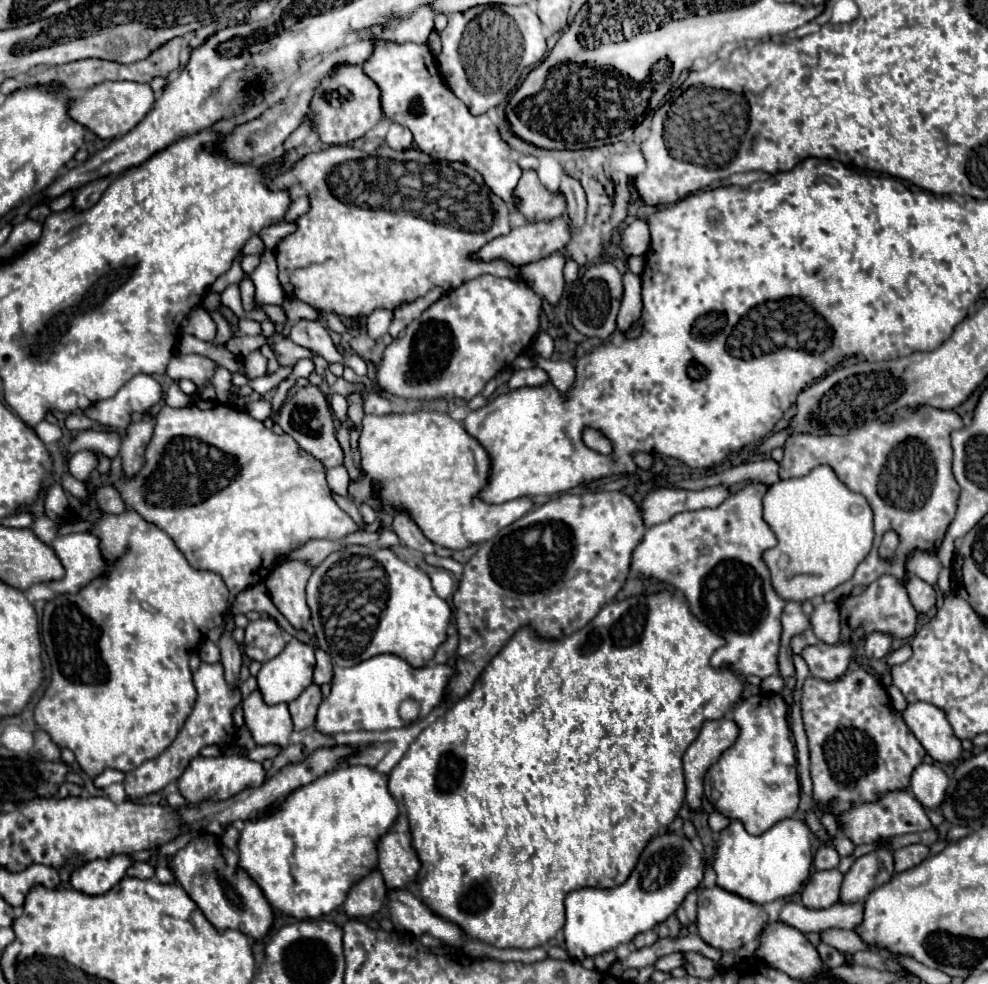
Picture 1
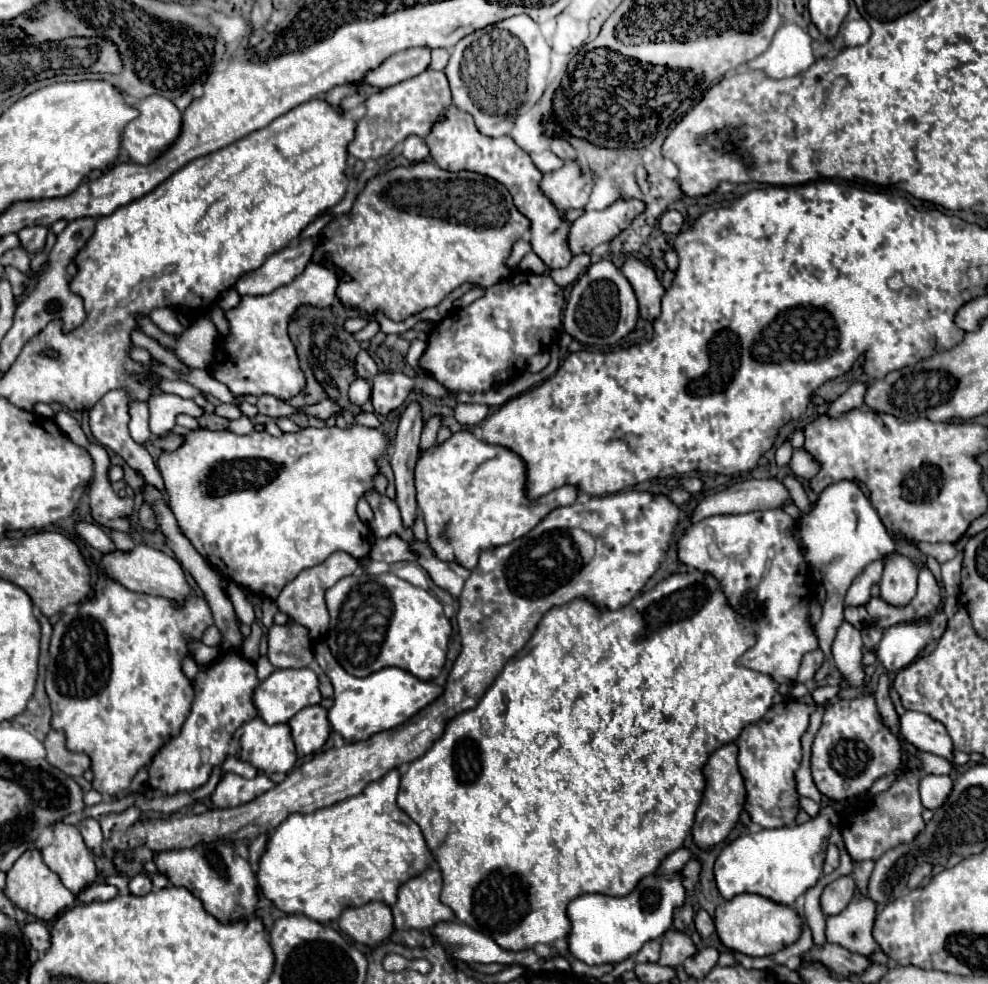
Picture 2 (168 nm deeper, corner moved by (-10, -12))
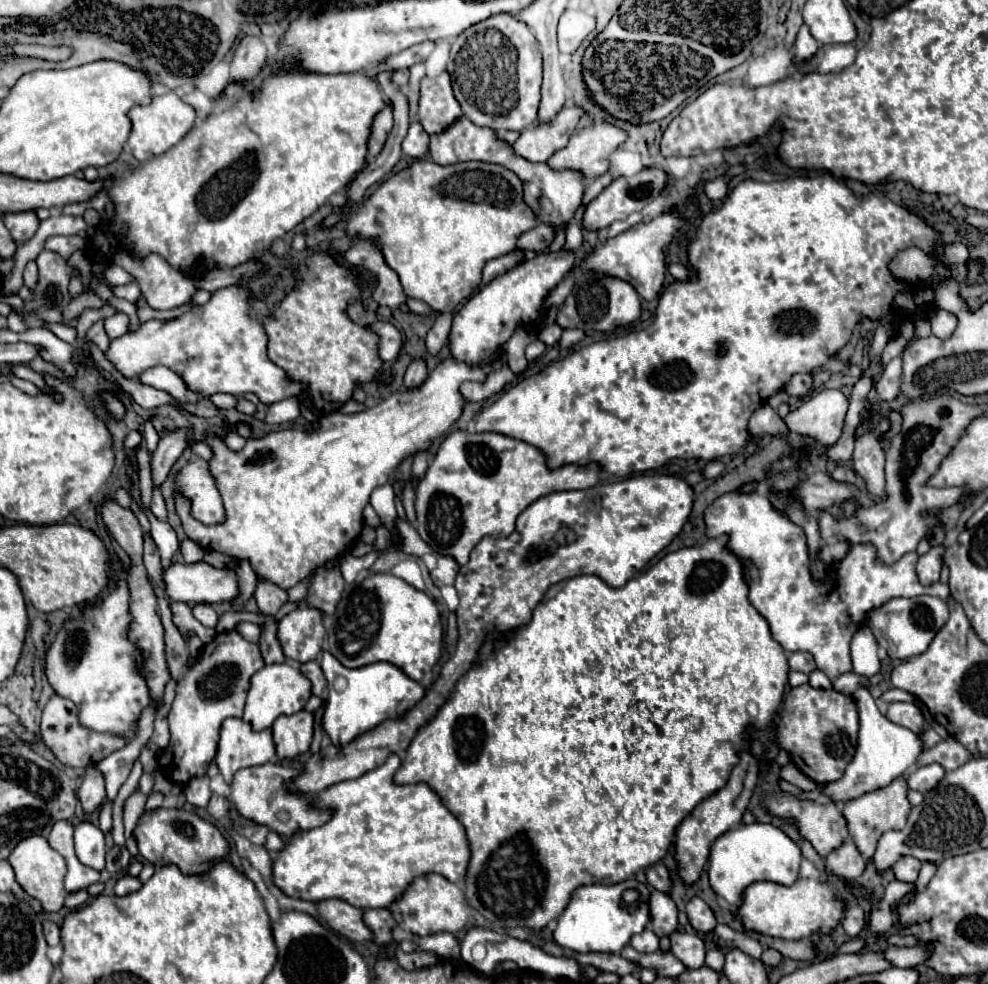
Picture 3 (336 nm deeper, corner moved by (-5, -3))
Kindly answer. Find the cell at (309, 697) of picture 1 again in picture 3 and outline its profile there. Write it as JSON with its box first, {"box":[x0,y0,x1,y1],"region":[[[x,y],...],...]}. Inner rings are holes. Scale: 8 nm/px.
{"box":[273,709,315,759],"region":[[[305,709],[293,715],[281,715],[281,719],[273,723],[273,741],[279,759],[293,759],[307,753],[313,739],[313,725],[315,715]]]}

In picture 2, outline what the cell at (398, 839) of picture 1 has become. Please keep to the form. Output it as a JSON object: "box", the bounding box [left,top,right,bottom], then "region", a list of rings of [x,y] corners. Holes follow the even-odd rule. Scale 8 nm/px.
{"box":[392,866,454,930],"region":[[[438,866],[408,880],[398,890],[398,902],[392,906],[396,930],[430,930],[438,922],[448,922],[454,912],[440,902],[442,874]]]}

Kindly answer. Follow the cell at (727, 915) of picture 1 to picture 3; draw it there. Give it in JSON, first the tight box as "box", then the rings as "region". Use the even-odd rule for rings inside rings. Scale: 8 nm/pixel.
{"box":[733,879,847,939],"region":[[[799,879],[789,887],[759,881],[751,883],[741,897],[741,905],[735,909],[733,919],[743,925],[745,931],[761,933],[767,937],[781,939],[803,939],[817,931],[829,933],[835,925],[841,923],[847,905],[837,899],[837,889],[827,881],[819,879]]]}

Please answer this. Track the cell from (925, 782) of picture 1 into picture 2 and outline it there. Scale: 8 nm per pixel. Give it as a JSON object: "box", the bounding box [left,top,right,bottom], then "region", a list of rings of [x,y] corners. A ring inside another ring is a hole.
{"box":[920,774,952,810],"region":[[[926,774],[920,780],[920,798],[924,808],[928,810],[936,810],[944,804],[944,800],[948,798],[952,788],[952,778],[950,776],[934,776],[934,774]]]}

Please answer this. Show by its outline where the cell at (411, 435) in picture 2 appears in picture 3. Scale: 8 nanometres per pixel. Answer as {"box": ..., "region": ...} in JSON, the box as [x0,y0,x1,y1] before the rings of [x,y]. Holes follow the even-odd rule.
{"box":[405,361,427,389],"region":[[[413,361],[405,373],[405,389],[417,389],[427,379],[427,369],[423,361]]]}

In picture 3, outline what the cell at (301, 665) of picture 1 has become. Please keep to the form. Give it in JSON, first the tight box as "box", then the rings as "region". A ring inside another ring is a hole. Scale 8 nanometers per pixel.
{"box":[243,663,311,731],"region":[[[275,663],[265,665],[261,671],[257,671],[251,677],[251,687],[247,691],[247,703],[245,703],[245,715],[243,721],[251,723],[255,731],[261,731],[265,727],[271,727],[273,721],[279,715],[293,715],[305,707],[305,703],[311,697],[311,683],[301,673],[299,667],[291,663]]]}

